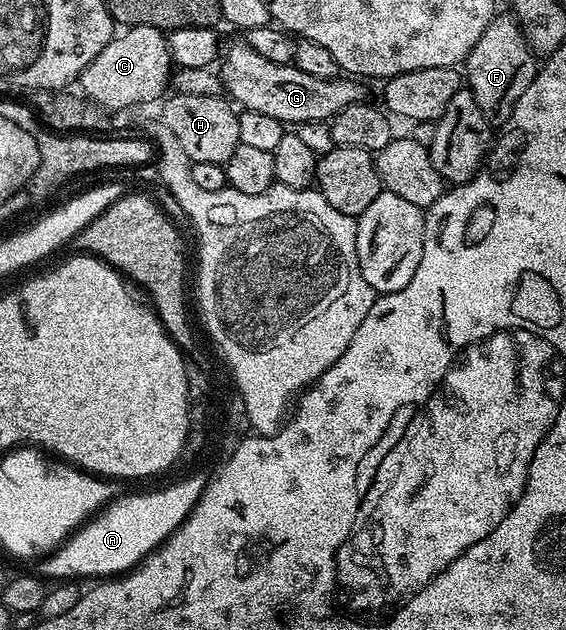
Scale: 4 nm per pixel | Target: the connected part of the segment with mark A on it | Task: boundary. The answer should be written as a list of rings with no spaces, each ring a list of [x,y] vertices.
[[[195,473],[190,479],[178,478],[179,486],[165,493],[146,490],[145,495],[122,494],[78,527],[60,547],[44,556],[40,560],[40,574],[46,580],[53,579],[49,581],[82,581],[88,575],[116,577],[138,566],[193,512],[203,493],[204,476]]]

